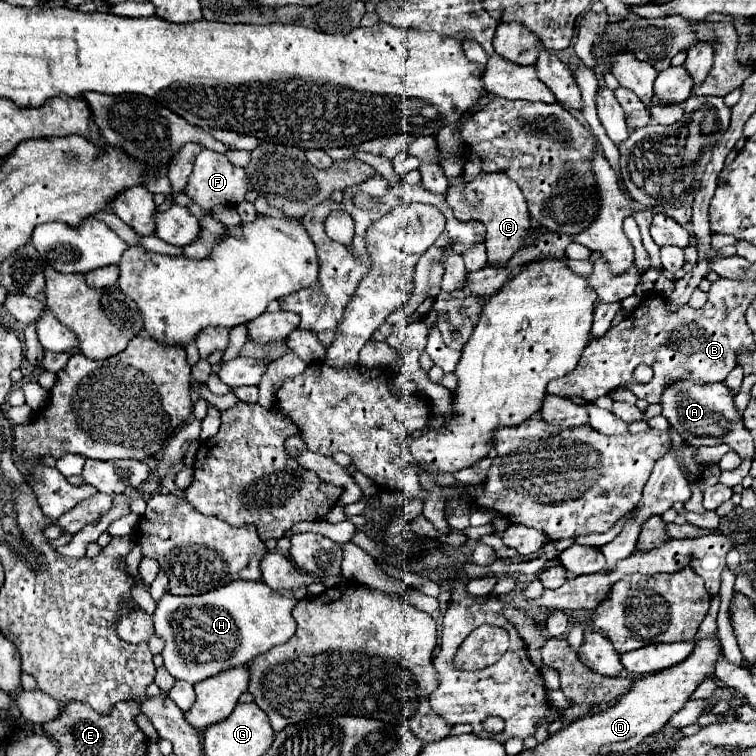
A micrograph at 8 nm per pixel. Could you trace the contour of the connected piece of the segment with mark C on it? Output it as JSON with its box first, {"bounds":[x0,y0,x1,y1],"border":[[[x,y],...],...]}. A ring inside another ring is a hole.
{"bounds":[446,173,532,267],"border":[[[482,173],[472,183],[458,181],[450,185],[446,201],[452,207],[458,221],[480,221],[486,225],[488,235],[484,245],[488,253],[488,263],[492,267],[506,267],[514,253],[530,243],[532,223],[524,195],[520,193],[520,189],[516,189],[516,185],[512,185],[512,181],[508,181],[508,177],[504,177],[504,173],[490,173],[488,177],[484,177]]]}

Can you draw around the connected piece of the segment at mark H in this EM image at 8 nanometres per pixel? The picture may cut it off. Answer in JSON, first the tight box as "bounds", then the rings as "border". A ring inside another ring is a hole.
{"bounds":[154,581,294,685],"border":[[[232,581],[202,595],[166,593],[154,611],[156,635],[164,639],[164,667],[174,679],[194,685],[220,671],[246,665],[294,635],[294,605],[292,591],[274,591],[262,581]]]}

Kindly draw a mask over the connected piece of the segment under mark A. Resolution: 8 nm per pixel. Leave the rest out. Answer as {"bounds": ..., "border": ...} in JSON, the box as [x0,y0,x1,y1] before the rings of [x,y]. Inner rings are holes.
{"bounds":[660,381,754,459],"border":[[[676,381],[668,385],[660,399],[662,415],[668,419],[670,427],[680,433],[680,437],[694,447],[710,447],[728,443],[742,459],[754,459],[752,435],[744,431],[744,425],[734,407],[734,399],[724,383],[694,383],[694,381]]]}

